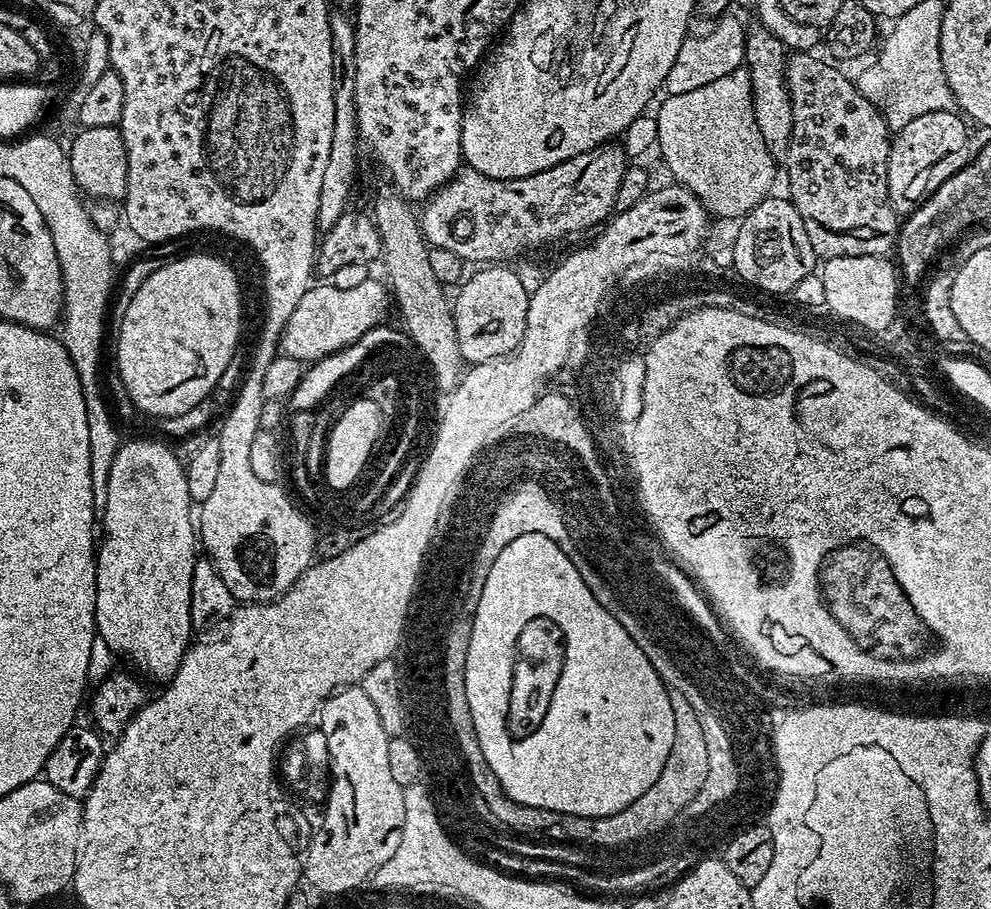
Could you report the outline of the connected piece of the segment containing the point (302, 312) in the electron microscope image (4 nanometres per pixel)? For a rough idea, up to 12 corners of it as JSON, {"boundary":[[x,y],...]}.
{"boundary":[[369,278],[302,294],[283,355],[322,360],[377,327],[389,289]]}

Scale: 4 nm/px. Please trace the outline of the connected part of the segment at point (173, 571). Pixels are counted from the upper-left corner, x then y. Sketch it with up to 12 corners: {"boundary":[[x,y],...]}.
{"boundary":[[125,439],[106,483],[96,634],[152,680],[194,640],[184,465]]}

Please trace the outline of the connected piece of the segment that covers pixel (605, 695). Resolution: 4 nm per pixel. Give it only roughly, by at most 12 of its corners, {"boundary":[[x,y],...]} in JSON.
{"boundary":[[548,544],[508,547],[466,686],[550,814],[652,784],[668,704]]}

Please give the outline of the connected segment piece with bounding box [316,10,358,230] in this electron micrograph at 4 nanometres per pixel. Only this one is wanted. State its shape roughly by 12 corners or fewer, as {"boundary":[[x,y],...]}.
{"boundary":[[329,11],[334,138],[316,227],[349,211],[356,184],[356,25]]}

